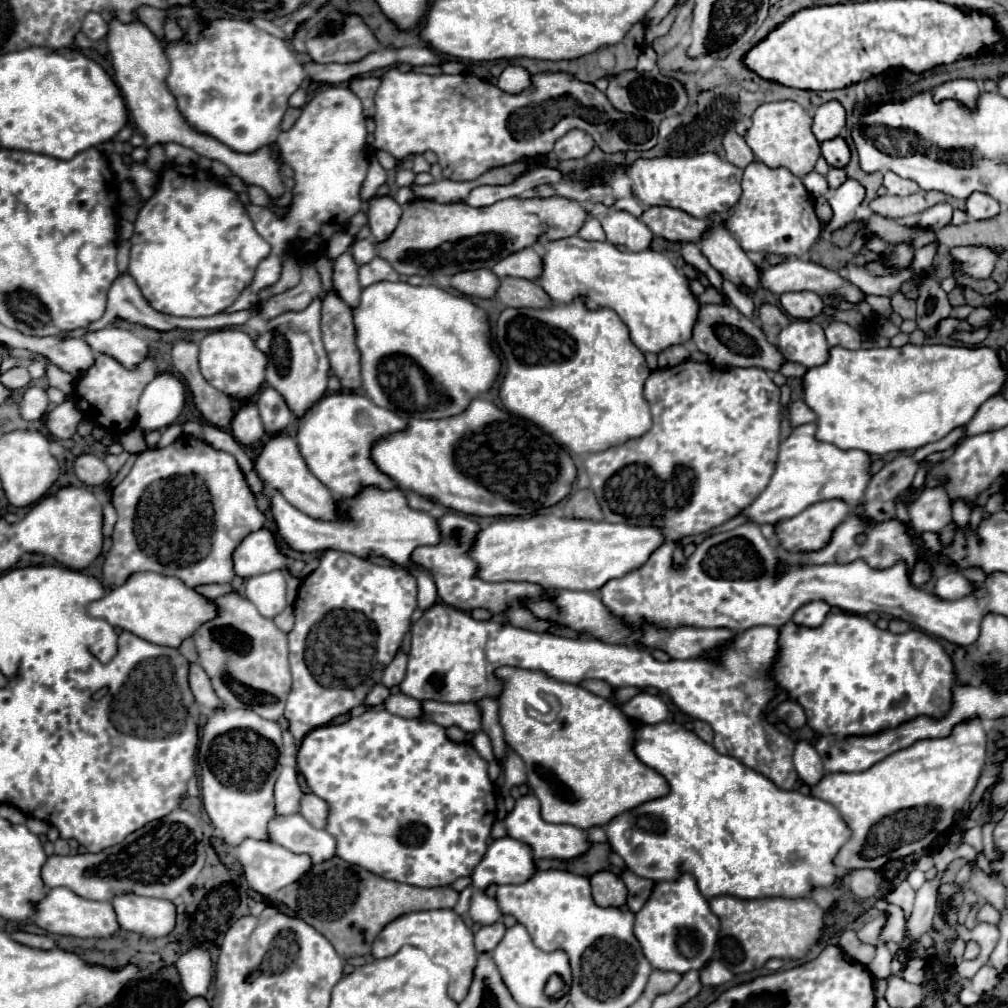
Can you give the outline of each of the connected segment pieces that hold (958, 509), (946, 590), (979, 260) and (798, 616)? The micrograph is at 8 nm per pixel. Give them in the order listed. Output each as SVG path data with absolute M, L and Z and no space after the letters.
M957 498L953 502L953 520L961 526L966 526L970 523L971 508L967 505L967 502L963 502L961 498Z
M947 572L945 576L937 578L933 588L933 594L941 600L959 600L971 592L973 592L971 582L959 572Z
M975 246L953 248L951 254L959 262L957 272L965 272L965 274L977 278L977 280L989 278L997 258L1001 258L1001 254L995 254L989 248L985 248L985 246L977 246L977 248Z
M815 600L815 602L807 602L803 604L795 614L793 614L793 622L797 626L807 626L807 628L817 628L823 624L825 616L829 614L831 606L823 600Z

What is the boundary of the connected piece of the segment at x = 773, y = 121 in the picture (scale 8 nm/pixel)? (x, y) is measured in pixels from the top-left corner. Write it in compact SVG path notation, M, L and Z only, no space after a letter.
M791 100L785 102L769 102L761 104L755 114L751 116L751 128L745 134L747 146L753 150L755 158L763 162L769 168L787 168L795 176L803 178L809 174L821 154L819 142L813 138L813 132L809 130L811 116Z

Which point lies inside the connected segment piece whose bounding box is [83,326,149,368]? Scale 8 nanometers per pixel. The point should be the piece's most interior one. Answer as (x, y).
(117, 342)

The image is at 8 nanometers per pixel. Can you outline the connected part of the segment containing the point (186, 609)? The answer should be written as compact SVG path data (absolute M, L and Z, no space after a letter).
M137 572L131 574L125 584L107 590L103 598L91 602L87 612L93 618L103 618L111 626L127 630L151 644L177 648L181 640L191 636L193 630L201 626L201 622L213 618L213 604L209 598L199 596L193 588L177 582L177 578L161 576L155 572Z

